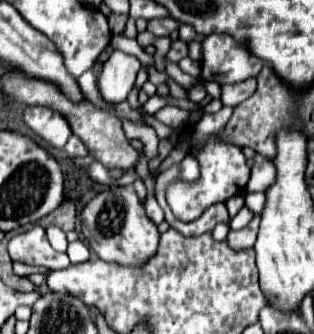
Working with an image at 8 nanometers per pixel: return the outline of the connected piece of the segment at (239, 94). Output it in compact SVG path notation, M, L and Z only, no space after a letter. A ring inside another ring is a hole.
M248 78L240 84L224 84L220 92L220 100L224 106L236 106L246 98L250 98L254 90L256 90L256 78Z

